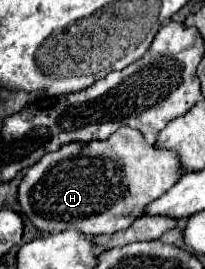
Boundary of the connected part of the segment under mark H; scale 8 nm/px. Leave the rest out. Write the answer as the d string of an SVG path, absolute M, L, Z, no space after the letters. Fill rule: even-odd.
M119 127L105 141L69 143L55 153L43 155L21 179L17 201L39 231L61 233L75 229L87 237L117 233L177 183L179 167L173 151L153 151L153 143L139 131Z

